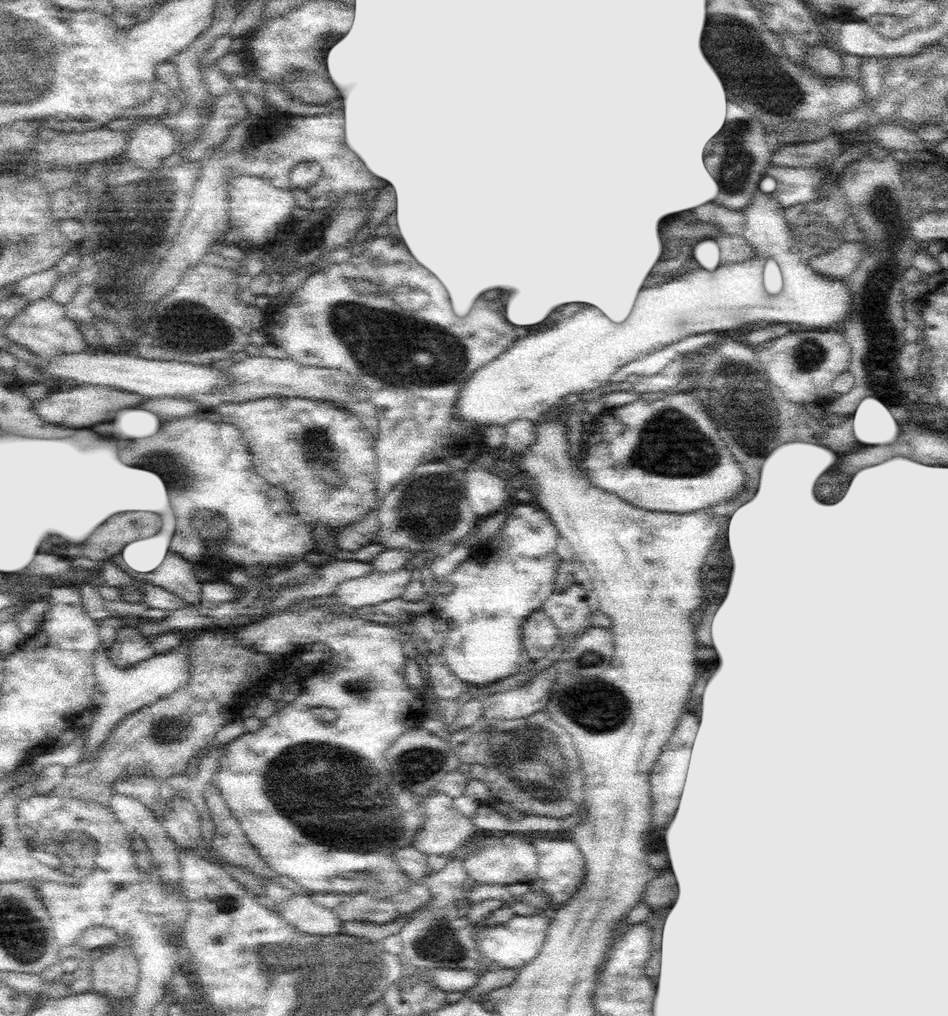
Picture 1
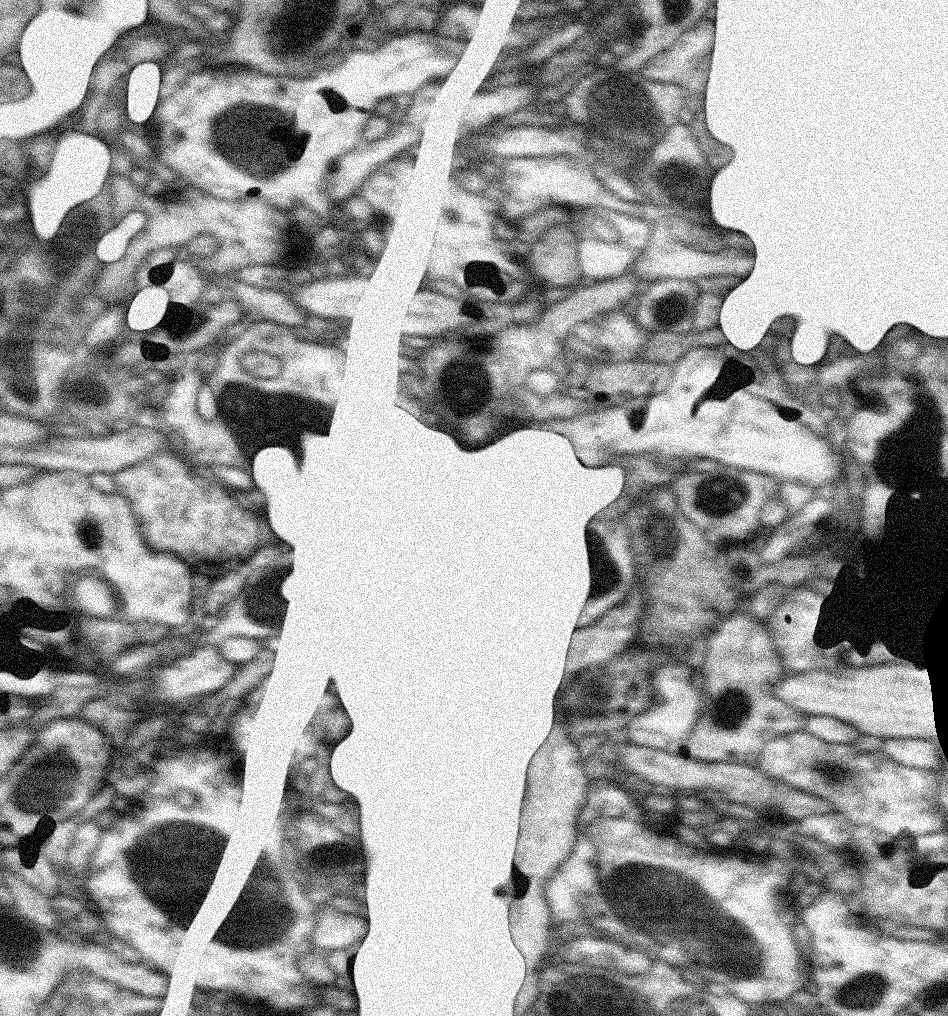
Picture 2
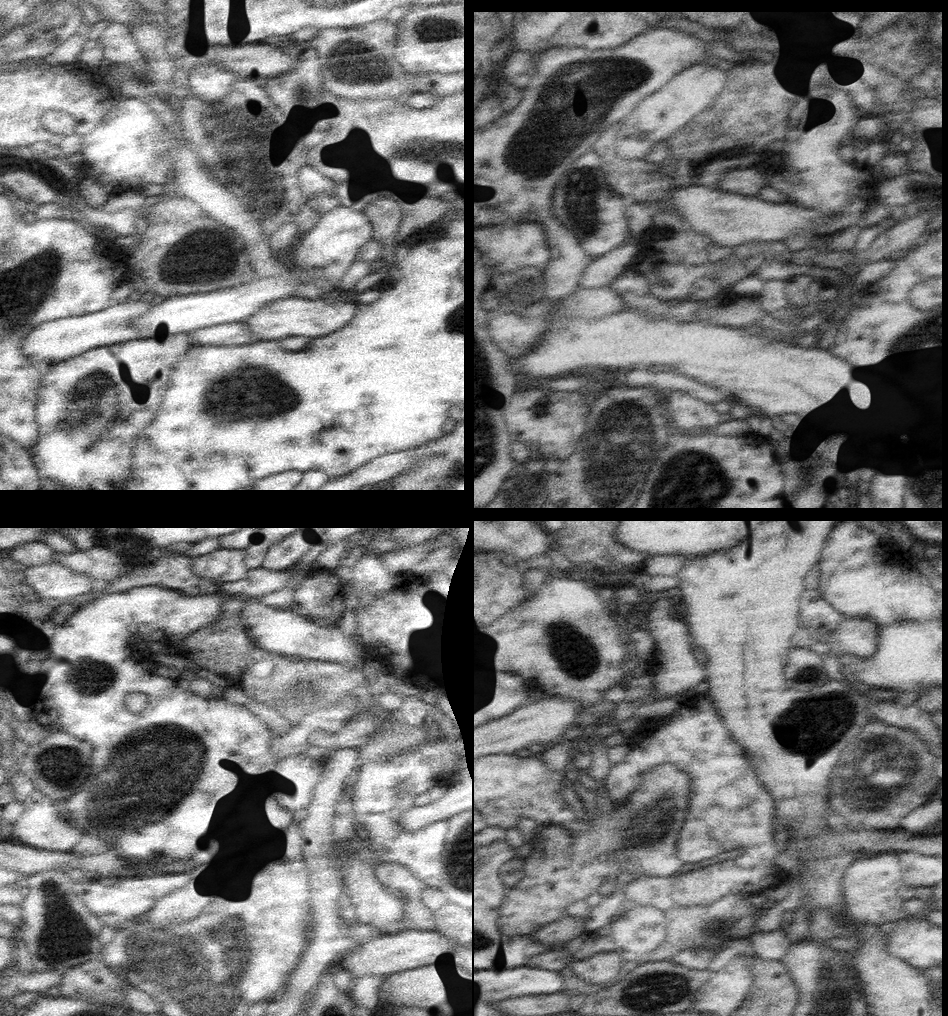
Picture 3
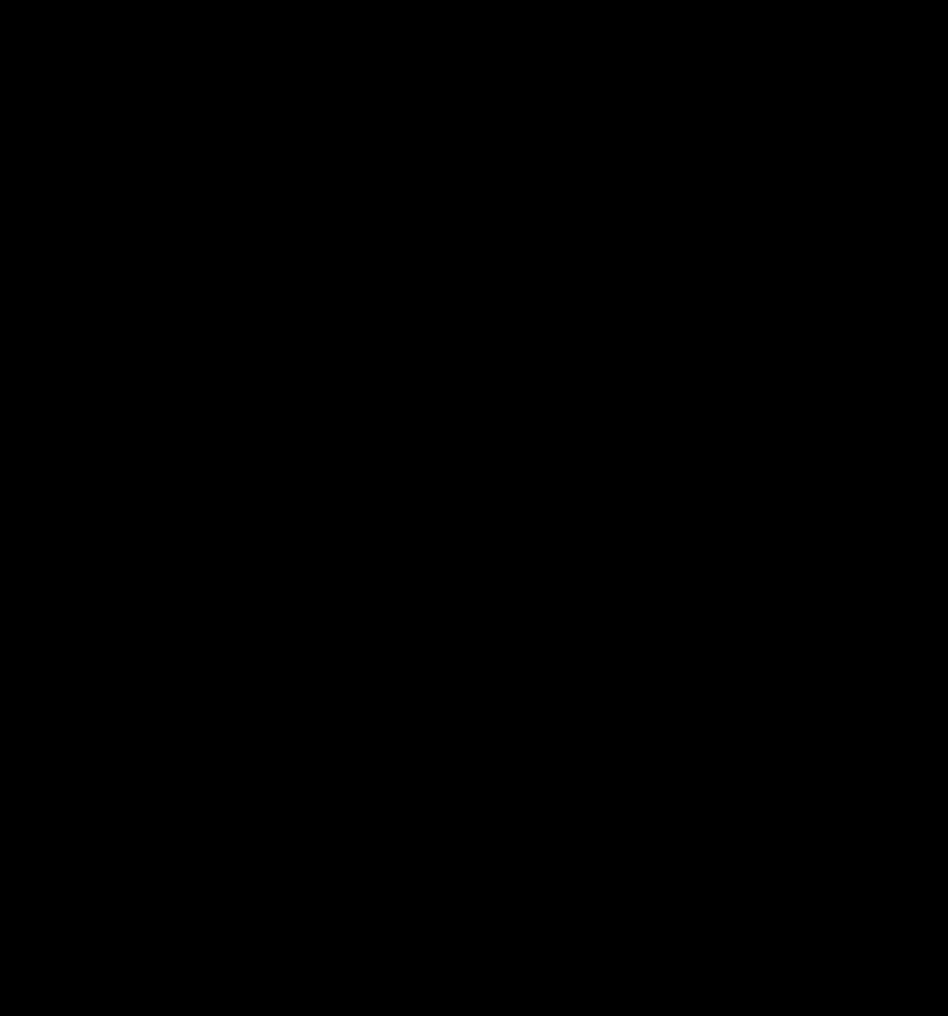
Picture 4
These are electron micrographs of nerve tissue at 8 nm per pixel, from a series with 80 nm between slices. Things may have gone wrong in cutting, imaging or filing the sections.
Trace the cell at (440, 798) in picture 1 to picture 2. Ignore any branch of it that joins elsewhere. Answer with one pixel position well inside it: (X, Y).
(336, 933)

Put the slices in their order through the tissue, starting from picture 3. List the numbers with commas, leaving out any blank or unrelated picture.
3, 1, 2

